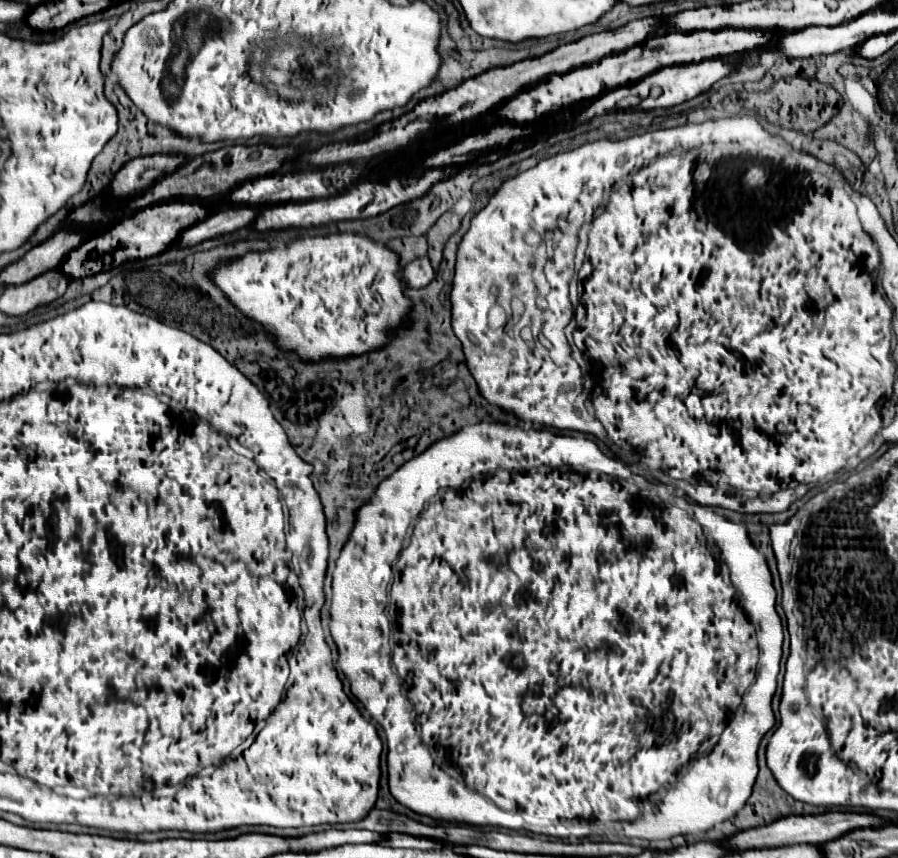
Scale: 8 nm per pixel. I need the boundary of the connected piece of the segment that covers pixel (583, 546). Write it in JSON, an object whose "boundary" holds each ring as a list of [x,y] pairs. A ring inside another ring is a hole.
{"boundary":[[[479,421],[435,441],[423,453],[401,465],[393,475],[381,481],[369,501],[357,509],[353,529],[333,571],[329,629],[339,649],[339,665],[349,677],[351,693],[363,703],[373,721],[377,721],[387,735],[389,791],[401,805],[435,819],[525,829],[541,835],[547,835],[547,829],[553,823],[597,821],[603,827],[613,827],[613,833],[639,839],[671,839],[685,833],[705,833],[715,823],[731,819],[743,809],[757,777],[759,741],[775,723],[771,697],[775,693],[781,661],[783,624],[775,611],[777,593],[771,571],[743,525],[697,503],[689,505],[689,501],[681,501],[681,505],[685,505],[683,509],[673,501],[673,493],[669,493],[665,485],[653,485],[643,479],[645,477],[641,475],[629,473],[623,463],[609,459],[583,435],[553,435],[547,429],[521,429],[519,425],[509,423]],[[413,519],[421,521],[415,523],[411,543],[401,553],[399,565],[391,571]],[[613,553],[621,557],[617,565],[611,565],[611,559],[607,559],[607,555],[611,557]],[[391,575],[393,625],[389,615],[385,615]],[[391,627],[395,633],[393,653],[389,647]]]}

